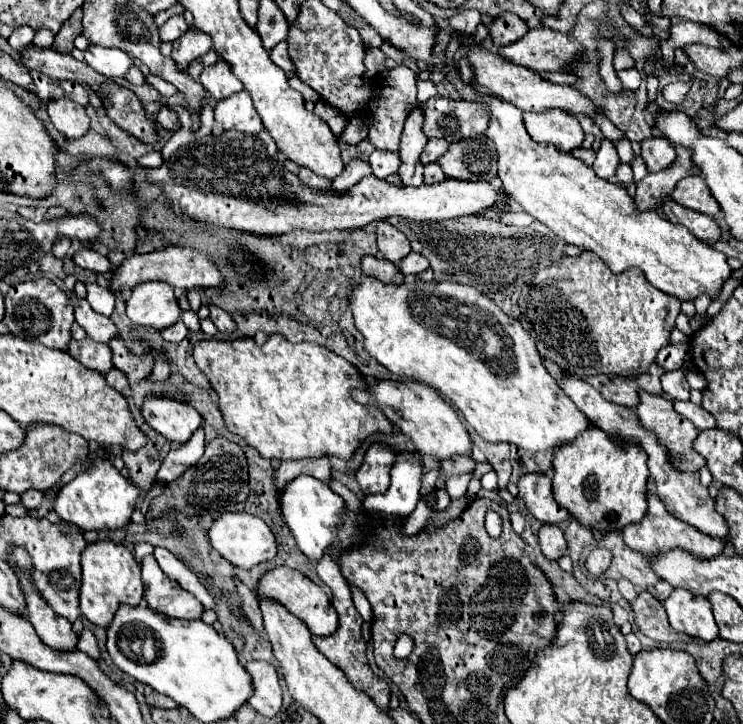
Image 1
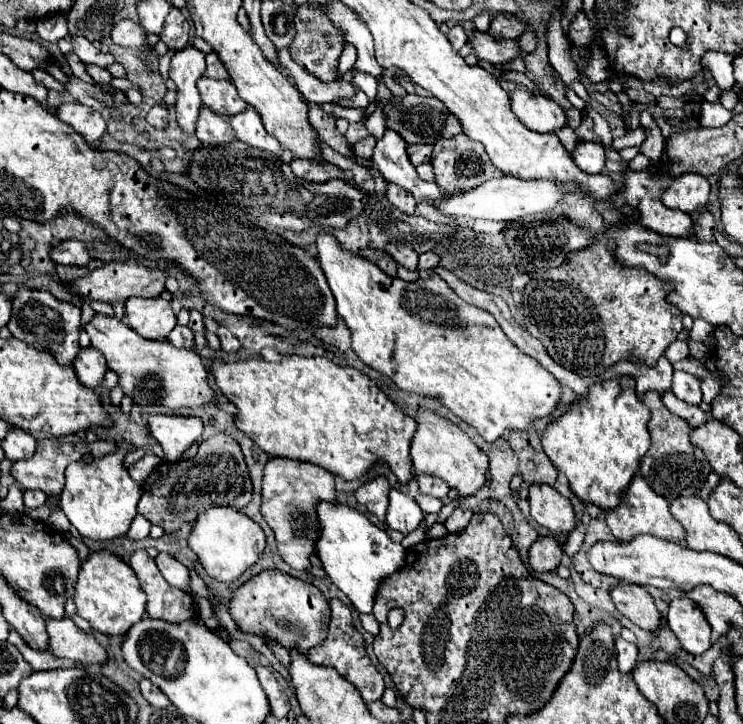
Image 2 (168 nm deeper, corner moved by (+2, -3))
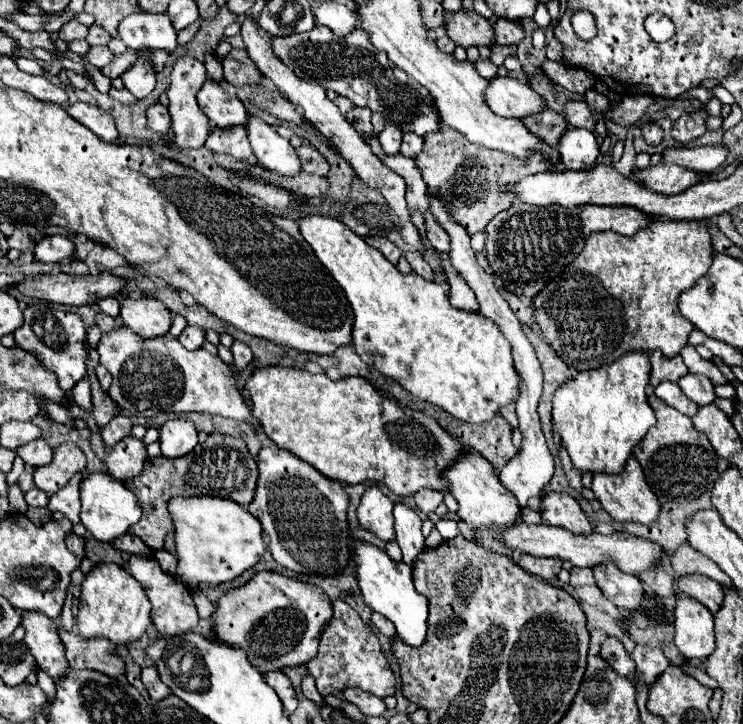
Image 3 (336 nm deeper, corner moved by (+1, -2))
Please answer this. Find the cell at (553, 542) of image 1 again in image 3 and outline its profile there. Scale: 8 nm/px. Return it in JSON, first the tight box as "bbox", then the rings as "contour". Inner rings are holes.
{"bbox":[520,556,562,580],"contour":[[[522,556],[520,566],[532,576],[538,576],[542,580],[550,580],[560,572],[562,560],[550,560],[550,558],[538,558],[538,556]]]}

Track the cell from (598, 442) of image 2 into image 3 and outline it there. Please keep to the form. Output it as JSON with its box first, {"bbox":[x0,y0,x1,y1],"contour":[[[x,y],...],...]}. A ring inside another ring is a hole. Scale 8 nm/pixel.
{"bbox":[552,352,656,474],"contour":[[[628,352],[622,360],[598,370],[580,372],[554,394],[552,424],[576,470],[618,474],[642,436],[656,424],[654,410],[646,400],[650,364],[646,352]]]}

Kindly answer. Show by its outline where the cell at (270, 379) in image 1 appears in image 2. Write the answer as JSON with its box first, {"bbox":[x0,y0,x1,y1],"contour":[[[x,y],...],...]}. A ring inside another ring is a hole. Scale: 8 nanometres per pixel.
{"bbox":[211,357,417,483],"contour":[[[253,357],[237,363],[215,361],[211,367],[217,387],[221,393],[233,401],[239,409],[235,425],[253,443],[257,443],[271,457],[289,457],[307,461],[327,469],[333,475],[353,481],[363,477],[373,465],[385,463],[397,477],[399,483],[409,483],[413,479],[413,463],[409,457],[411,439],[417,431],[417,421],[397,407],[373,379],[365,377],[353,367],[333,365],[325,357],[283,357],[281,363],[269,363],[263,357]]]}

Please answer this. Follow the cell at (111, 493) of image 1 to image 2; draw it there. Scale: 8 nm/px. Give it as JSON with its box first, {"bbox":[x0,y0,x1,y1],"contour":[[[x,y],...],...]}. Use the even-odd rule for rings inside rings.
{"bbox":[59,441,141,541],"contour":[[[119,441],[117,449],[103,459],[95,459],[87,465],[77,461],[65,469],[65,489],[59,497],[61,509],[79,531],[79,535],[93,541],[107,541],[121,537],[129,531],[133,517],[137,515],[137,501],[141,499],[141,487],[129,477],[123,461],[135,447],[129,441]]]}

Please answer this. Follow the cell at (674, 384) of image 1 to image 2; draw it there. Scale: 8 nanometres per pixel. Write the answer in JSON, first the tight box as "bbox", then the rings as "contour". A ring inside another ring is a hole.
{"bbox":[671,371,703,405],"contour":[[[675,371],[671,391],[679,399],[683,399],[687,403],[693,403],[693,405],[699,405],[701,397],[703,397],[703,393],[701,393],[701,381],[697,377],[685,373],[685,371]]]}

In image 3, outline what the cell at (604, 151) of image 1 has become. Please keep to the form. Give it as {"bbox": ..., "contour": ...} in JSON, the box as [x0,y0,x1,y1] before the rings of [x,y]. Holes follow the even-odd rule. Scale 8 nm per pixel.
{"bbox":[558,128,600,170],"contour":[[[570,128],[558,144],[558,152],[562,158],[562,164],[568,170],[586,170],[596,164],[596,158],[600,156],[594,132],[586,128]]]}

